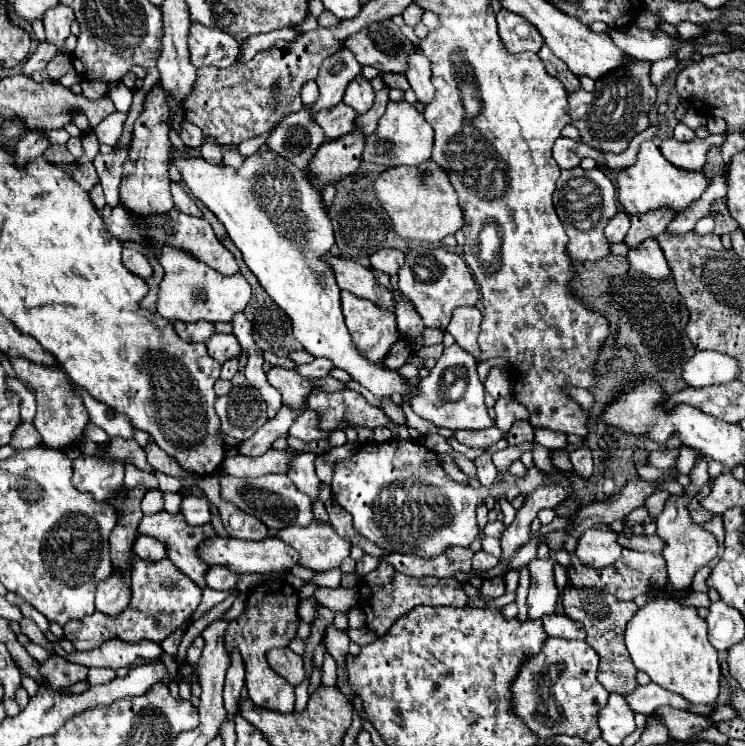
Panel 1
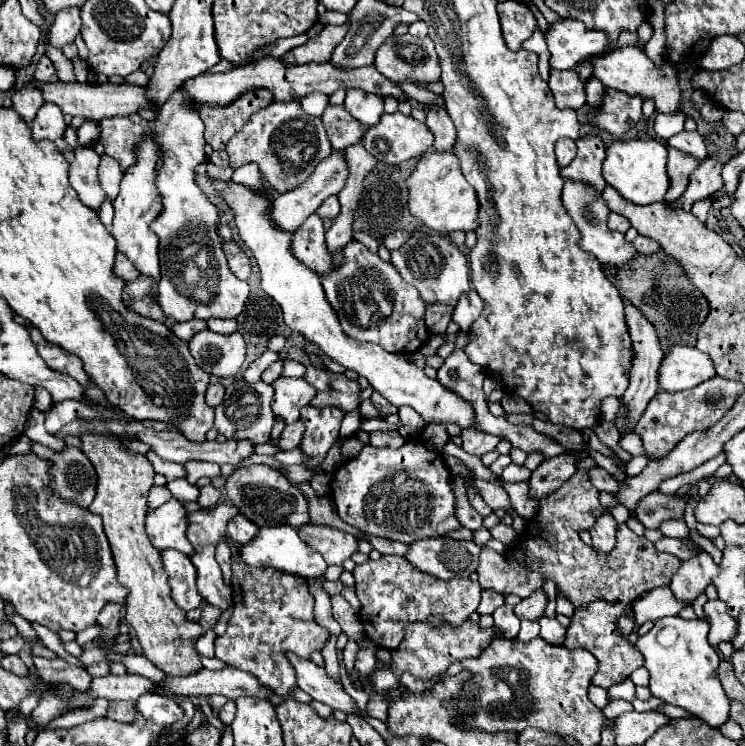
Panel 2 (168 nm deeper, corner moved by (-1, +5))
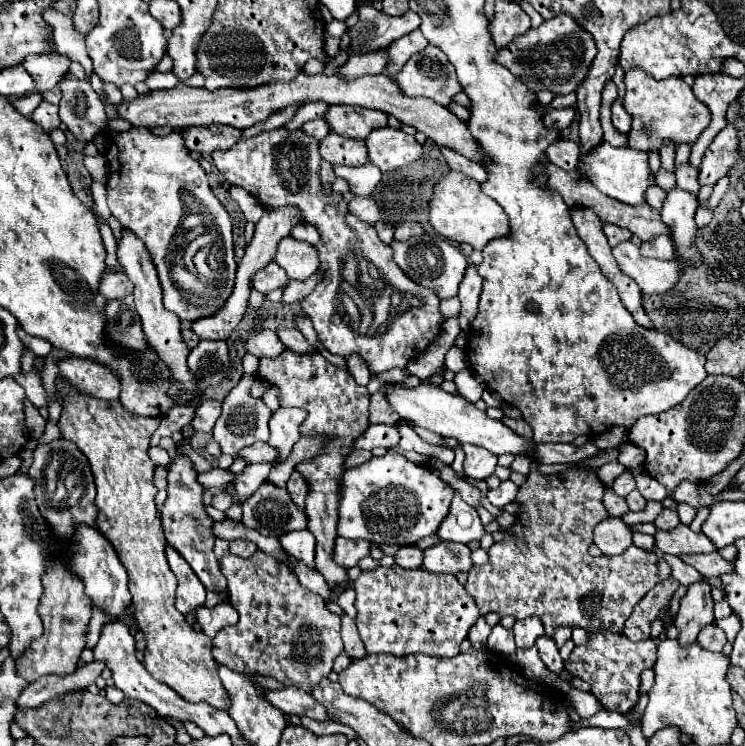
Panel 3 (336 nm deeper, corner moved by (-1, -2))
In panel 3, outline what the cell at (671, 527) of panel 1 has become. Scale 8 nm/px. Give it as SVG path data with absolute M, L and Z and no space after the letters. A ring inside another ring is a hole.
M706 582L692 584L686 596L680 600L680 610L674 620L678 628L678 642L690 646L702 628L714 622L714 600L710 596L710 586Z

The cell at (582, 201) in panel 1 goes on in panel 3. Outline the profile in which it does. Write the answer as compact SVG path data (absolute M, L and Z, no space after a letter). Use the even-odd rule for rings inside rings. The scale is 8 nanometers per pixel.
M622 242L618 248L612 248L612 254L618 262L618 268L630 276L642 290L642 294L670 294L674 290L674 286L680 280L682 274L682 266L676 260L656 260L656 258L644 258L638 250L638 246L634 246L632 242Z

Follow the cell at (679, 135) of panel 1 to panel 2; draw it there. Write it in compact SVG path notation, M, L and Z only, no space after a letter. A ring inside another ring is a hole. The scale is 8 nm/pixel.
M682 131L674 137L670 137L668 145L678 147L680 151L686 151L690 155L698 155L700 161L706 157L706 145L704 145L704 139L700 137L698 131Z

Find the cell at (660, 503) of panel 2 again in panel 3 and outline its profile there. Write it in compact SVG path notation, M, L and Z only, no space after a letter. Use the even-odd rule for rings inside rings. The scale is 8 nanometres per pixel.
M638 490L630 492L630 494L626 496L626 502L628 502L628 506L630 506L632 512L640 512L640 510L644 510L644 506L646 506L646 500L644 500L644 496L642 496Z

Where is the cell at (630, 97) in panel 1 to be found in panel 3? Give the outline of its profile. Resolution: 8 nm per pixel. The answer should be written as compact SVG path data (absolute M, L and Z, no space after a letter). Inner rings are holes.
M622 94L614 100L612 104L612 126L620 132L620 134L626 134L630 130L630 116L626 114L624 106L622 106Z

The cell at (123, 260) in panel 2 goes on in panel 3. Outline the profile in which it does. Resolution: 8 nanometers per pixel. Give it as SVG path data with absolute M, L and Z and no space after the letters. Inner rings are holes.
M106 272L100 280L100 288L98 292L106 298L106 300L122 300L126 294L132 294L132 286L130 280L126 278L126 274L114 274L114 272Z

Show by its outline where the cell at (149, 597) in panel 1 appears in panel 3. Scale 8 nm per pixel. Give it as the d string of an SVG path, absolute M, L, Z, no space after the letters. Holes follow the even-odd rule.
M166 546L166 558L168 558L168 564L170 564L174 576L178 578L176 608L178 608L178 612L188 614L190 610L204 604L206 588L202 586L202 582L198 582L198 576L190 570L188 562L172 546Z

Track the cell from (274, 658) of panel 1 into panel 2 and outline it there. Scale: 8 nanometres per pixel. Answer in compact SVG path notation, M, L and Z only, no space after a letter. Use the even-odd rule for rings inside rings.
M286 653L286 657L290 659L292 667L296 669L298 687L302 691L306 691L312 699L322 701L322 703L330 705L332 709L340 709L344 713L350 713L352 709L358 711L352 697L342 689L342 685L338 681L334 681L326 675L324 667L318 667L310 659L302 659L294 653Z

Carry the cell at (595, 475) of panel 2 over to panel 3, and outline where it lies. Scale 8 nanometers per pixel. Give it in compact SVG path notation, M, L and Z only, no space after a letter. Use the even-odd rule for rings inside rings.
M606 488L606 494L604 494L604 506L606 506L608 514L610 514L610 516L616 516L616 518L620 518L620 516L624 516L626 512L630 512L626 500L624 500L622 496L616 496L610 488Z

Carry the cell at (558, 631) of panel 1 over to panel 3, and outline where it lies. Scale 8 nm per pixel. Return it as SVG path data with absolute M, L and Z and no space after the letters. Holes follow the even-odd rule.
M540 636L538 642L536 642L536 648L538 648L538 654L540 654L540 660L544 662L544 666L554 672L554 674L560 674L564 670L564 662L558 654L558 648L556 648L556 642L552 638L546 638L546 636Z

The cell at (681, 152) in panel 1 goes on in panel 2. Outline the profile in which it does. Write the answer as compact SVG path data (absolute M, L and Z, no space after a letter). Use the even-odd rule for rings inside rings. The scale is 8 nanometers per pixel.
M666 145L666 149L668 149L668 171L670 171L670 191L666 193L666 201L674 201L686 189L688 177L700 165L700 161L694 155L678 151L672 145Z

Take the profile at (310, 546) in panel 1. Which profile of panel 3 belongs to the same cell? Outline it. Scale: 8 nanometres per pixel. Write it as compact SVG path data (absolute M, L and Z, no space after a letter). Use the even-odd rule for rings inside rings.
M336 538L334 558L340 566L352 568L356 566L364 556L370 554L370 542L368 540L348 540L348 538Z

